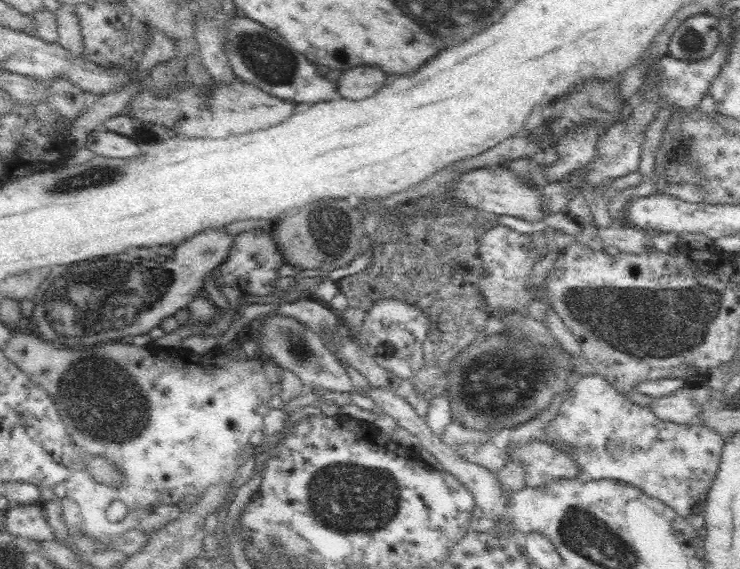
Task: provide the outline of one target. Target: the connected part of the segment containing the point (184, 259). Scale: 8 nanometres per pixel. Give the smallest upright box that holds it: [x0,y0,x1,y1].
[124,225,236,338]

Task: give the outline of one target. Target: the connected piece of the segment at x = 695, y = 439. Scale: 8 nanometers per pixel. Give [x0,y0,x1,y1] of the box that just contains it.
[549,372,723,518]

